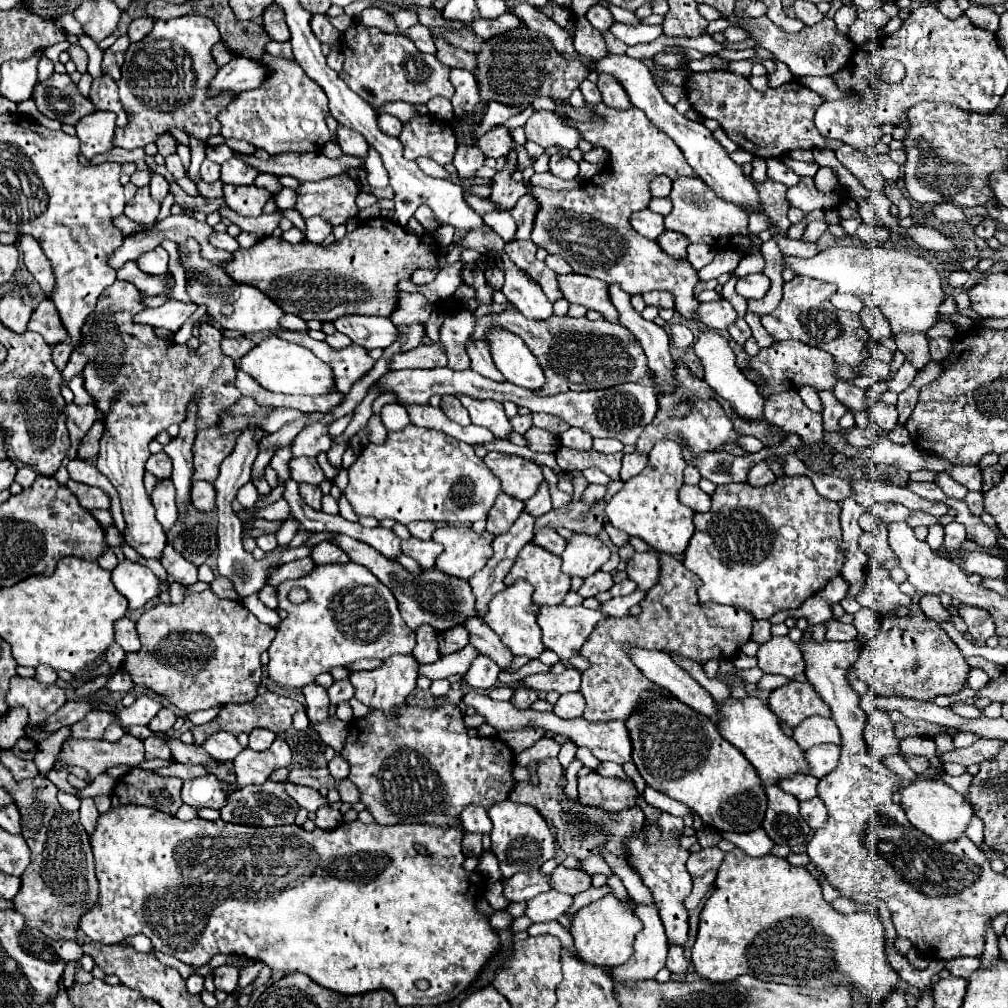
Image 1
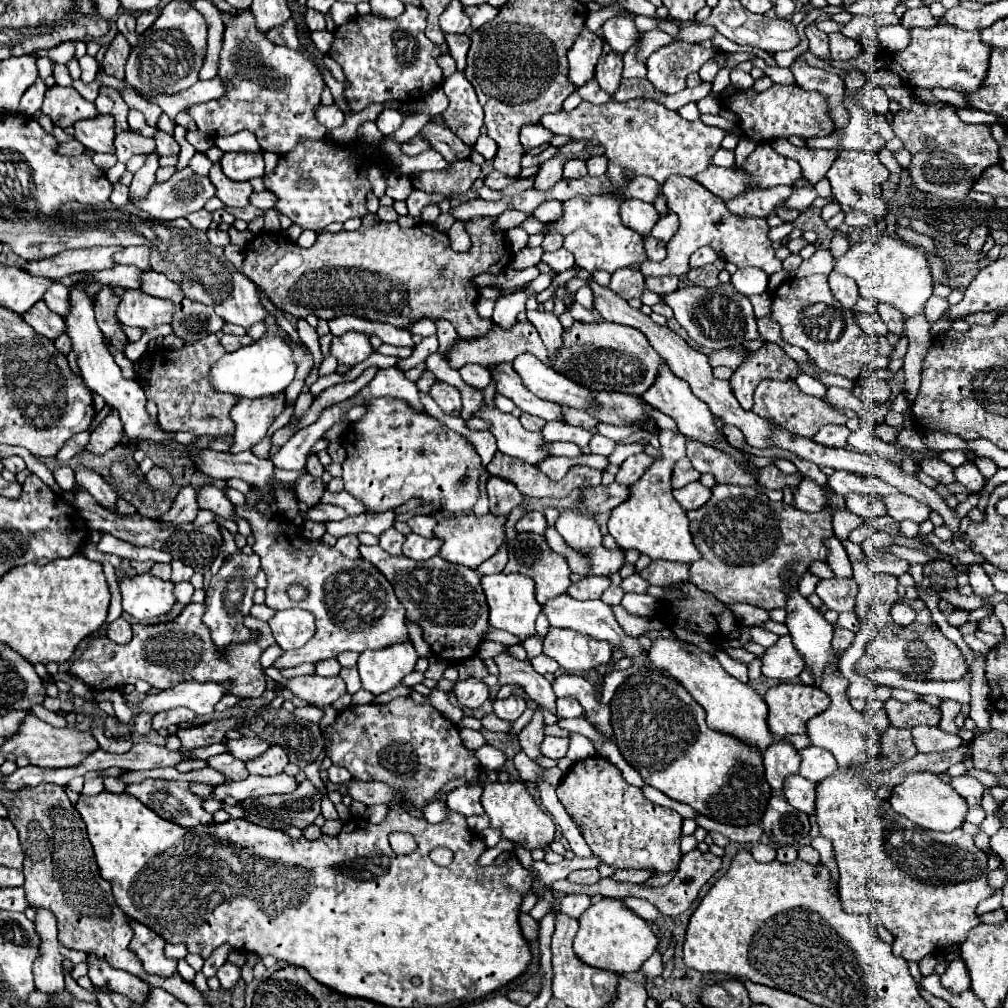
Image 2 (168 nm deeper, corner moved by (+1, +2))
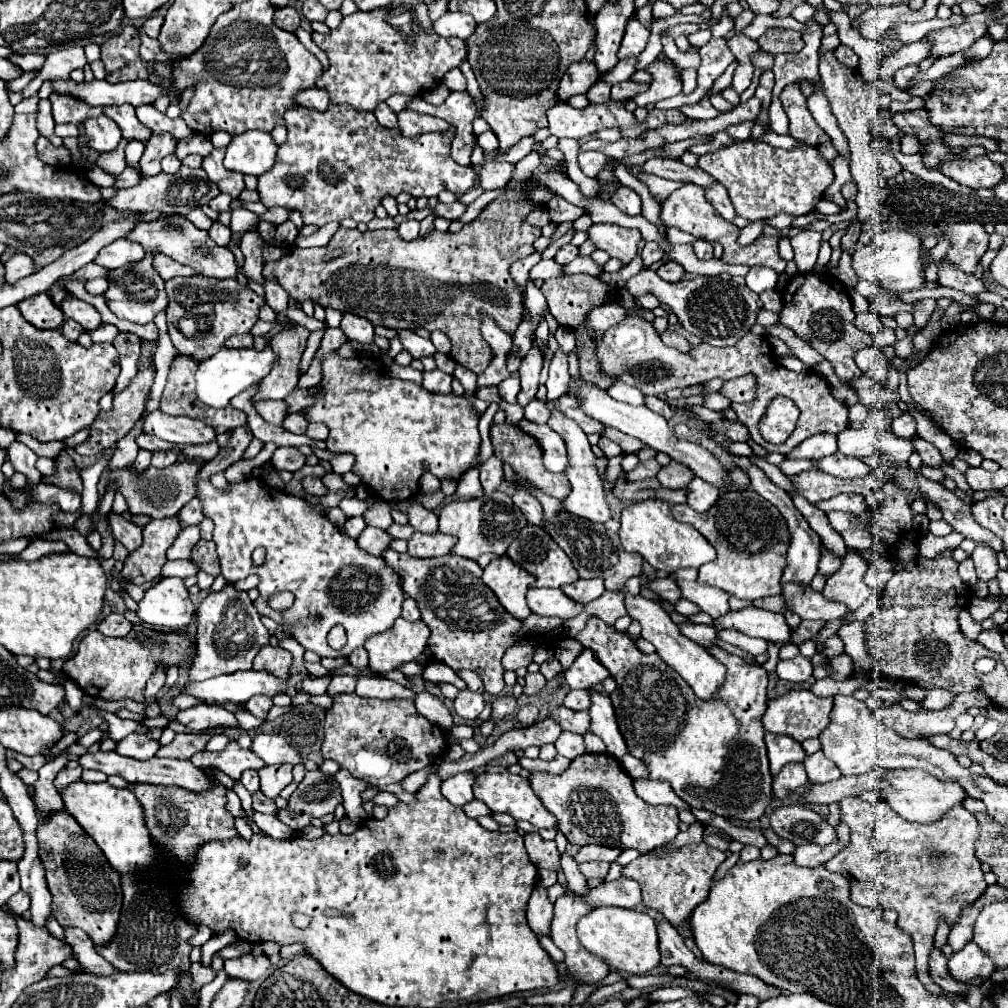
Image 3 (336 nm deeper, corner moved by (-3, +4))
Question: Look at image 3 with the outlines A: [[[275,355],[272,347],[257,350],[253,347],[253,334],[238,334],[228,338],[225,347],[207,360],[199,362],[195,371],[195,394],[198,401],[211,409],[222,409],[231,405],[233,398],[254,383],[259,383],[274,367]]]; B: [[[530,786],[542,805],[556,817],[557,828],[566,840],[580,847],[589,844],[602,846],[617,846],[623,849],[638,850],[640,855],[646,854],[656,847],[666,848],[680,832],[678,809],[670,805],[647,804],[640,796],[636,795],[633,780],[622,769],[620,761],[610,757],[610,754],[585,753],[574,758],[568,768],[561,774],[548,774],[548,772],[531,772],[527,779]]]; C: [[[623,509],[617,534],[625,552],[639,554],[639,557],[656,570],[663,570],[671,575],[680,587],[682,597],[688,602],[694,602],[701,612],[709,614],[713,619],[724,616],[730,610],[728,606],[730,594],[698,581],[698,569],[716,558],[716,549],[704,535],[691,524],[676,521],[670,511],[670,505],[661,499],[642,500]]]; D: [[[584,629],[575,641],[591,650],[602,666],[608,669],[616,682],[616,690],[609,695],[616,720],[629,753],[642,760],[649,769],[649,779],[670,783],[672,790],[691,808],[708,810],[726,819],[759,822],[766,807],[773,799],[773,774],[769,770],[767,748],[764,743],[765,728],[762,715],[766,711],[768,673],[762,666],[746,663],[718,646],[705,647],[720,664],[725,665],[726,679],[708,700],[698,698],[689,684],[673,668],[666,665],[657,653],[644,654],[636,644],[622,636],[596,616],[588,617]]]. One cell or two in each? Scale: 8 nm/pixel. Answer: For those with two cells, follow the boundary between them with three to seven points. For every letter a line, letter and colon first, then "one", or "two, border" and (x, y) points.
A: two, border (224, 347), (239, 348), (253, 347)
B: one
C: two, border (697, 569), (678, 569), (671, 575)
D: one

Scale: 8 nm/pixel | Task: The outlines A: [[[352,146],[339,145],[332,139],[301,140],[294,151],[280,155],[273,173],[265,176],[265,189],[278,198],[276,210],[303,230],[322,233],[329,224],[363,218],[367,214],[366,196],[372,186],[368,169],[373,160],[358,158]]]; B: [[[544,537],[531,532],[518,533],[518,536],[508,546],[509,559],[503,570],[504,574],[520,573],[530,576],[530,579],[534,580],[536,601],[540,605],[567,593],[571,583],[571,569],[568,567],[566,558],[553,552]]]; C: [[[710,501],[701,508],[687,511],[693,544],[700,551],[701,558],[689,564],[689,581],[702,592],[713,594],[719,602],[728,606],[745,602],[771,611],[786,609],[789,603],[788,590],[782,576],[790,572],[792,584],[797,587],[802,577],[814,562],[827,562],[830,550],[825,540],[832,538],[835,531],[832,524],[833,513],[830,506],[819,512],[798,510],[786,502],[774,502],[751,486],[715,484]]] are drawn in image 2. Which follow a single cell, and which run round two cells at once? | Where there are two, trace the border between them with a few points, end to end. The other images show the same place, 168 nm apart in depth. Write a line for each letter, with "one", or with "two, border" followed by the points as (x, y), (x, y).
A: one
B: one
C: one

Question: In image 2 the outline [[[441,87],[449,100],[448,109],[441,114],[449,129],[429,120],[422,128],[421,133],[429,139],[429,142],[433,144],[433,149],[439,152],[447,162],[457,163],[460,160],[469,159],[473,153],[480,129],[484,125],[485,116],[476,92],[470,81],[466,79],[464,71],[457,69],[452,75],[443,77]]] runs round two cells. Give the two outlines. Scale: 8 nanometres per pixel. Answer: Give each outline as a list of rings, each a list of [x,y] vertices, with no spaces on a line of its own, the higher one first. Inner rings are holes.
[[[457,69],[452,75],[443,77],[441,87],[449,100],[442,119],[463,143],[474,146],[485,116],[472,84],[464,71]]]
[[[429,120],[422,128],[421,133],[433,144],[433,149],[450,163],[457,163],[460,160],[469,159],[474,151],[473,145],[463,143],[454,132],[447,128],[441,127]]]

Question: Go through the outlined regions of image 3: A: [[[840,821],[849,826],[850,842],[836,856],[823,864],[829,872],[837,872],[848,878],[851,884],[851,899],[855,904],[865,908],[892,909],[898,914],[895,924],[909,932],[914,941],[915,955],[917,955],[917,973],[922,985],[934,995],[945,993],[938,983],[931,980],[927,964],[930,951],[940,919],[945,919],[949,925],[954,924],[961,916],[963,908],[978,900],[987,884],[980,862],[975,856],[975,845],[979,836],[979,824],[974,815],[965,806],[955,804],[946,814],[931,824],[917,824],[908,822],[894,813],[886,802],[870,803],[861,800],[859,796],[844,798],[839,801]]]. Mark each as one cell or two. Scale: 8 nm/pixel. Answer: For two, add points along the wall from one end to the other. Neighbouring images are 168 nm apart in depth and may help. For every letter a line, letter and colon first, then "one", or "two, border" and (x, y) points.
A: one

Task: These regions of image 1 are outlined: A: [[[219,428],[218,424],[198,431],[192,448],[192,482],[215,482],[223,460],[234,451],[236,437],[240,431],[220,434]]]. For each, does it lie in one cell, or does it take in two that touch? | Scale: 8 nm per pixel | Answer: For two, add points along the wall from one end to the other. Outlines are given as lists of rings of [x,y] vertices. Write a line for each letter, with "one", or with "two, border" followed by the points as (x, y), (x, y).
A: one

